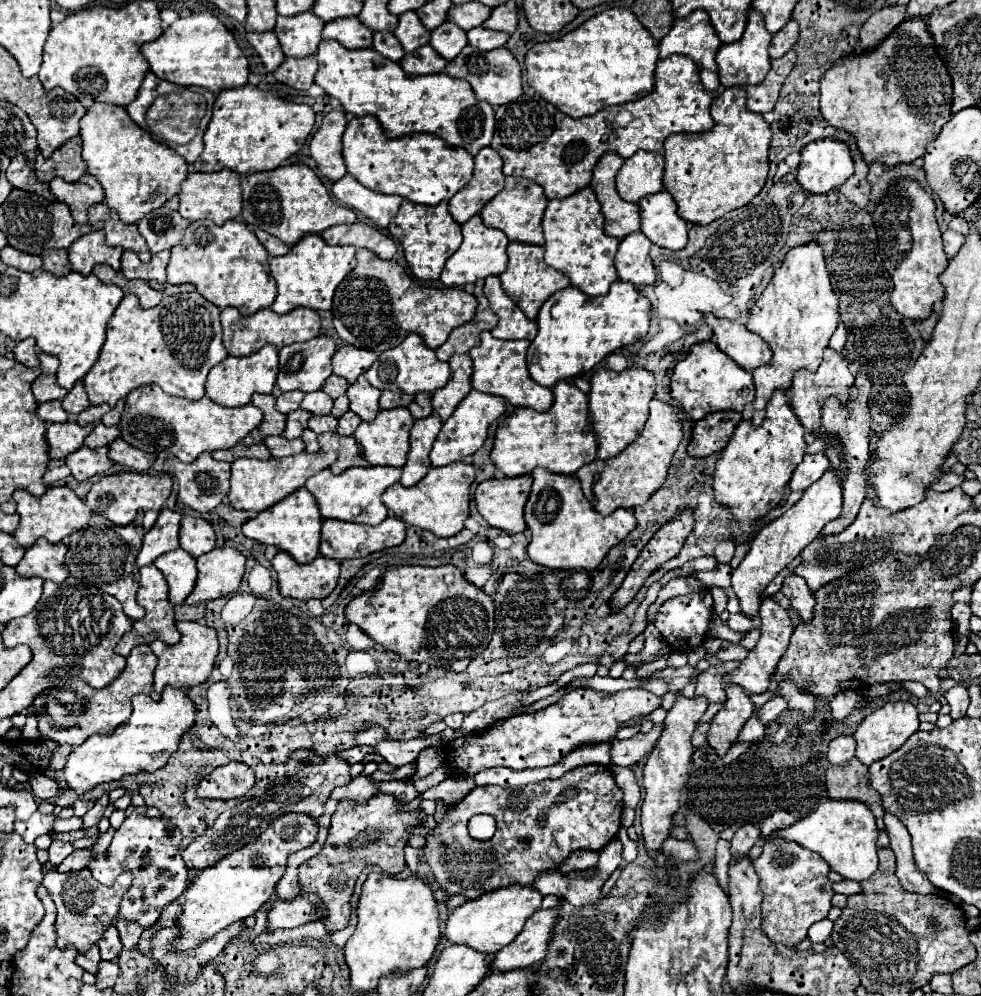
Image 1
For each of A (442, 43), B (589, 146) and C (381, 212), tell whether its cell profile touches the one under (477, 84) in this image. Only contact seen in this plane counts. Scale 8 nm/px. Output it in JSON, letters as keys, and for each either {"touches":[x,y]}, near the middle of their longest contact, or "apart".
{"A":{"touches":[458,53]},"B":{"touches":[511,101]},"C":"apart"}

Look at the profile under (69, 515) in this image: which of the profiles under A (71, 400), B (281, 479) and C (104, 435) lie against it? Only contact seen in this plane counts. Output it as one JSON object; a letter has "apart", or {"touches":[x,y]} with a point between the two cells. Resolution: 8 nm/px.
{"A":"apart","B":"apart","C":"apart"}

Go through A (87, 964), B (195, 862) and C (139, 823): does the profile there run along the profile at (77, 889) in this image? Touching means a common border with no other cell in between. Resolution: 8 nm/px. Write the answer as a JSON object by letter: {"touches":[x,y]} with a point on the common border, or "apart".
{"A":{"touches":[87,950]},"B":"apart","C":{"touches":[113,884]}}

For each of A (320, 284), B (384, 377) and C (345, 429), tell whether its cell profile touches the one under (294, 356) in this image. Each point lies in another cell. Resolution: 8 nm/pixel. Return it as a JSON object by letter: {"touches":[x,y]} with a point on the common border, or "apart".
{"A":"apart","B":"apart","C":"apart"}

